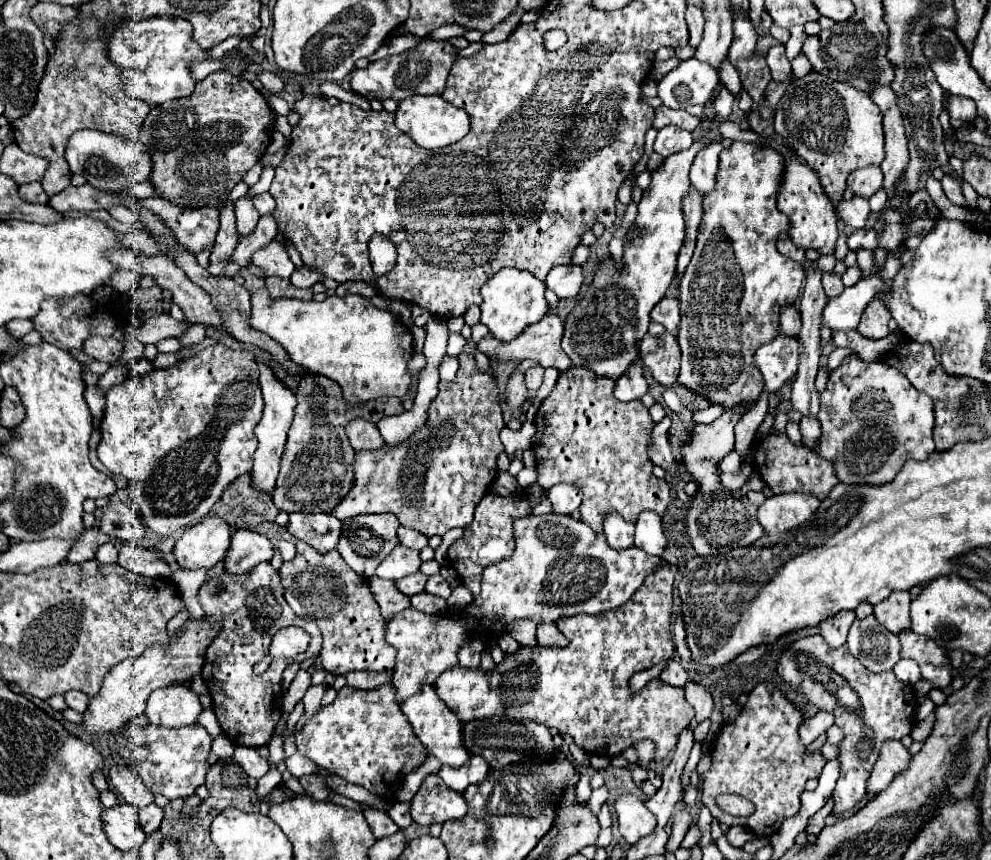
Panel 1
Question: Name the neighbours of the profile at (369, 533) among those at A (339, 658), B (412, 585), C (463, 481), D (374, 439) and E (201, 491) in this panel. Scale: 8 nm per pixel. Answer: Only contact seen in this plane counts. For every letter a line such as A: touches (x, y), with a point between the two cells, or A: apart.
A: touches (348, 565)
B: apart
C: touches (374, 513)
D: apart
E: apart

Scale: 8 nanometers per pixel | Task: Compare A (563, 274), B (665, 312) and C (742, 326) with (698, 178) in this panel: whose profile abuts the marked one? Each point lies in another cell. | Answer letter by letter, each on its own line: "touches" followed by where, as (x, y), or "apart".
A: apart
B: apart
C: touches (716, 173)

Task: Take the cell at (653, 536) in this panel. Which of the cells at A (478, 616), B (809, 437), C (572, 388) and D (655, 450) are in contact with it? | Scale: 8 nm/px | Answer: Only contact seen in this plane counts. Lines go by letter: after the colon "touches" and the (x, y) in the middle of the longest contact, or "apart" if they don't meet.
A: touches (644, 551)
B: apart
C: touches (647, 510)
D: apart

